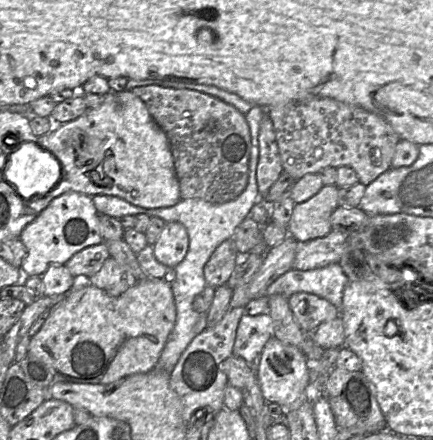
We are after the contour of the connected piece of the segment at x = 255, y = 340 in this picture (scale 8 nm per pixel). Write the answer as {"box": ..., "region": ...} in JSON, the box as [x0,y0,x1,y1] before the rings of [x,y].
{"box":[233,313,272,374],"region":[[[244,313],[238,324],[233,355],[243,358],[256,374],[261,352],[271,337],[272,319],[268,313],[257,316]]]}

